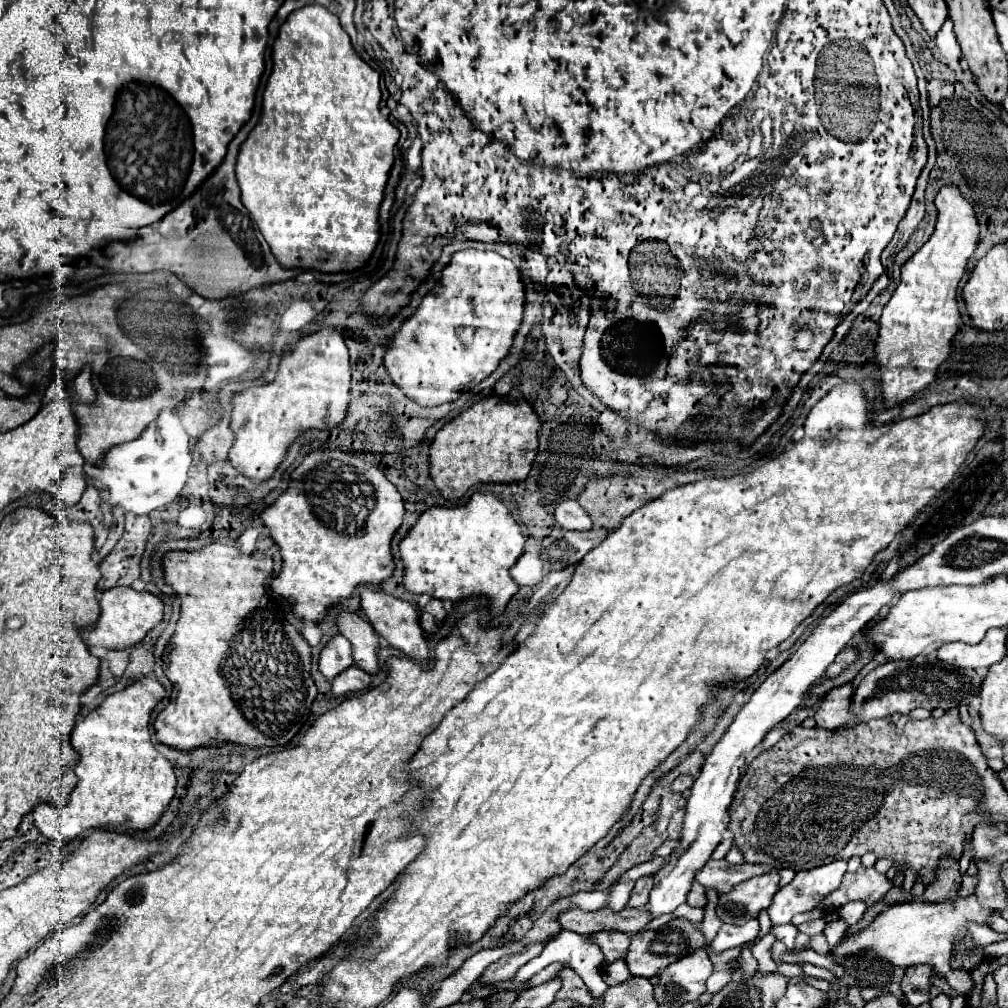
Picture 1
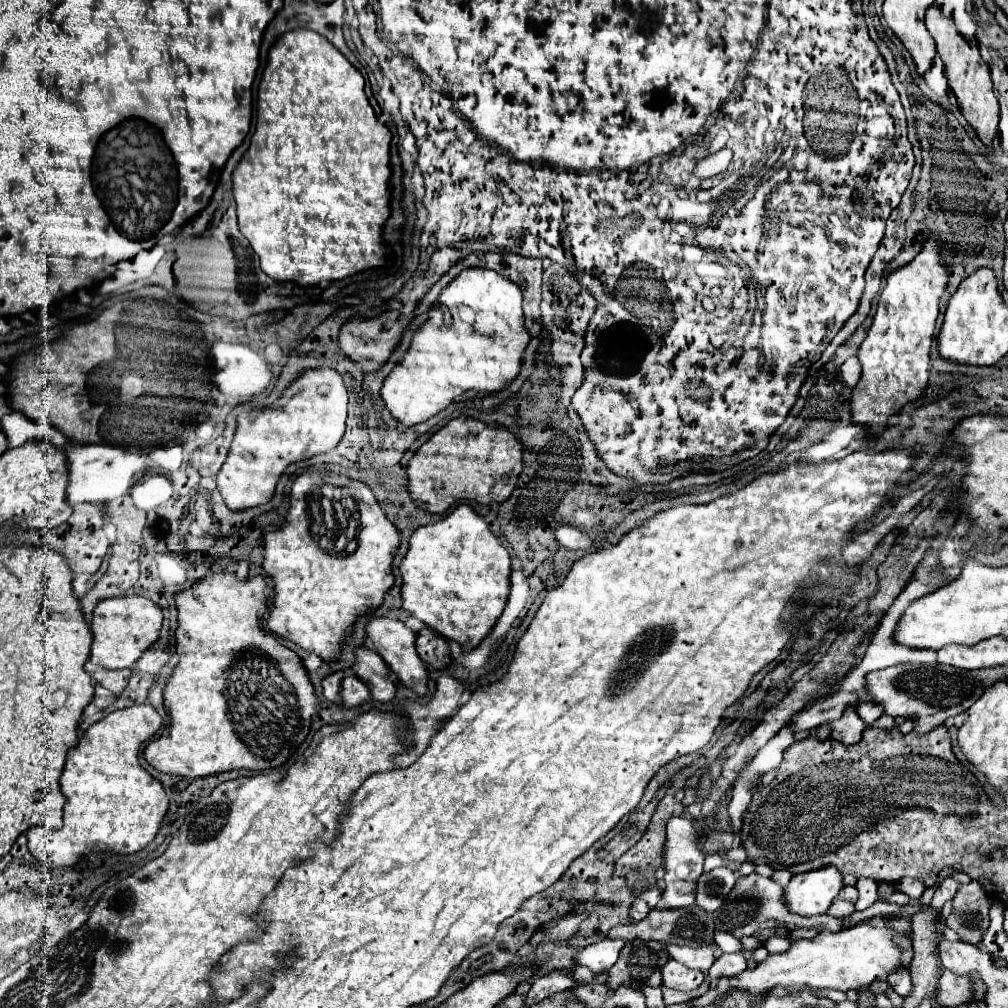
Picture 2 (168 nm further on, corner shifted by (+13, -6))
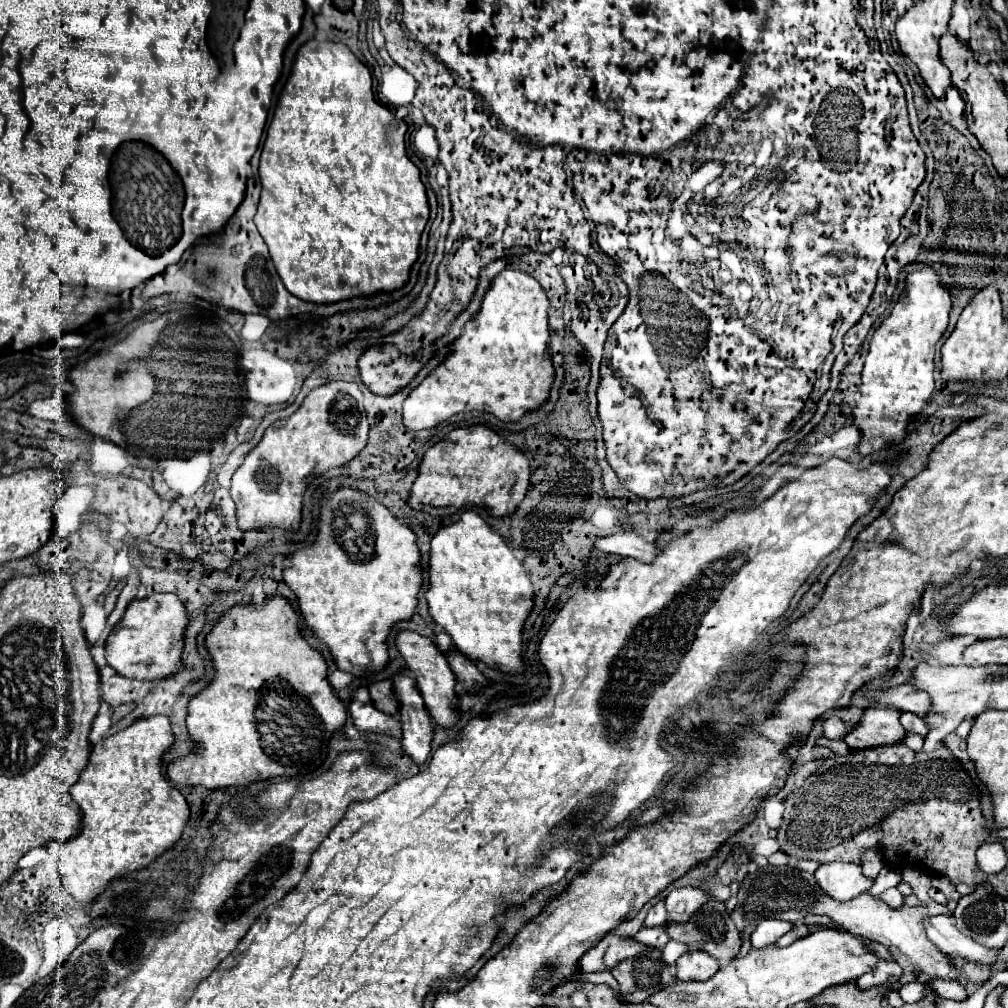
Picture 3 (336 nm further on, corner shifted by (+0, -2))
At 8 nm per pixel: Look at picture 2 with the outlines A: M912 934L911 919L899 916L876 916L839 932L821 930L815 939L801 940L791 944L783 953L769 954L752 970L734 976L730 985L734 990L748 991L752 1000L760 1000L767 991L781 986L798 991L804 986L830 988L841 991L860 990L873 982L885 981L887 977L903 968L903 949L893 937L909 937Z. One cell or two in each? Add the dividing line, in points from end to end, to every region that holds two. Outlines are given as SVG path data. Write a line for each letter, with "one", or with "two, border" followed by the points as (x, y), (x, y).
A: one

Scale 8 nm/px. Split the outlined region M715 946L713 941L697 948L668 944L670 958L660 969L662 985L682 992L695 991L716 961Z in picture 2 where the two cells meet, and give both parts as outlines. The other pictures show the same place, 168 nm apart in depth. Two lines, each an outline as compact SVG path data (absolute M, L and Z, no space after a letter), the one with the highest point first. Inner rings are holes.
M712 941L697 948L668 944L666 949L670 958L684 963L686 967L704 971L706 974L716 961L715 946L716 944Z
M669 958L660 969L662 985L677 991L695 991L705 980L704 971L686 967L675 959Z

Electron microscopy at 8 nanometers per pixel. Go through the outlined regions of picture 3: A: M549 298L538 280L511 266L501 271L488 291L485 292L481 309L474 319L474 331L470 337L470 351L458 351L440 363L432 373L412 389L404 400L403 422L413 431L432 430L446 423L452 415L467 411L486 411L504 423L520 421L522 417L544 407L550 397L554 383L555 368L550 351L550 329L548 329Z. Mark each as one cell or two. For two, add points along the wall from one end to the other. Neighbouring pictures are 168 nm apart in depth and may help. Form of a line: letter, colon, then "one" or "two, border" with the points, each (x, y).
A: one

